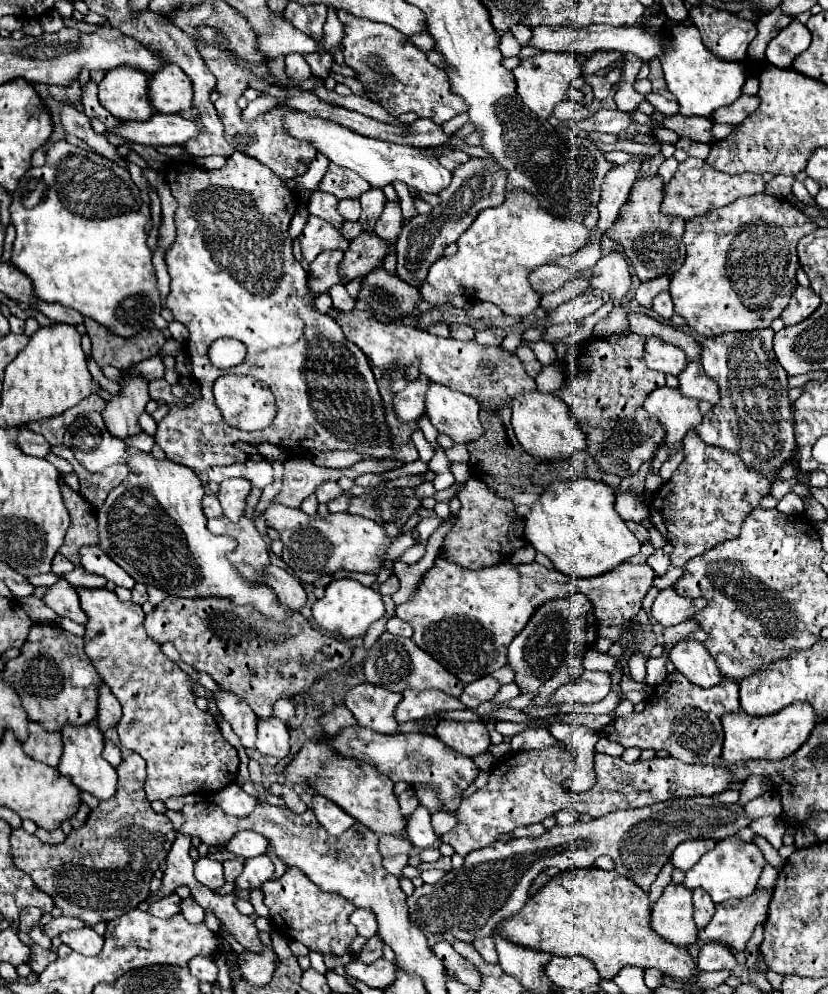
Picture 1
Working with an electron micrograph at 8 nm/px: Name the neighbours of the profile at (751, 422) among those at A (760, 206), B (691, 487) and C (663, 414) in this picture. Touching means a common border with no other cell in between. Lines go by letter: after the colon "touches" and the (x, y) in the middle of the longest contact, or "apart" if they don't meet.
A: touches (735, 332)
B: touches (734, 453)
C: touches (699, 423)

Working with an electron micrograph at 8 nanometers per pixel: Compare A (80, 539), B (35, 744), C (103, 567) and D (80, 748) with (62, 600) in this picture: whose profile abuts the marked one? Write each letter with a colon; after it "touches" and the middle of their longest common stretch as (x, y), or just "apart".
A: apart
B: apart
C: apart
D: apart

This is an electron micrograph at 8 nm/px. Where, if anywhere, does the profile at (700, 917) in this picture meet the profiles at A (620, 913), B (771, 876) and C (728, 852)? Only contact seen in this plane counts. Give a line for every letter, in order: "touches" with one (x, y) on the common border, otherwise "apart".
A: apart
B: apart
C: touches (706, 891)

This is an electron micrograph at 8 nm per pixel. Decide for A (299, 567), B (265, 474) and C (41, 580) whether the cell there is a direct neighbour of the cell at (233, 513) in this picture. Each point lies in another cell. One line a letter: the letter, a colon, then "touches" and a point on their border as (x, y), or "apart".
A: apart
B: touches (240, 477)
C: apart

